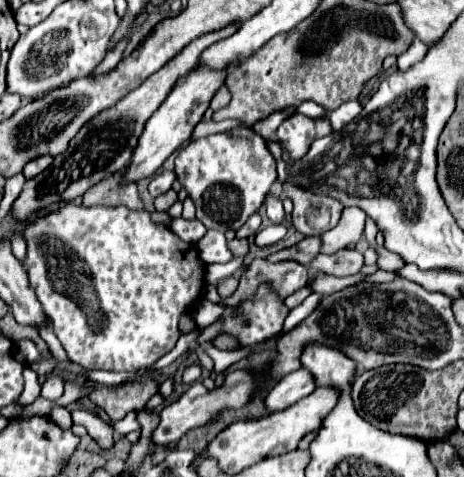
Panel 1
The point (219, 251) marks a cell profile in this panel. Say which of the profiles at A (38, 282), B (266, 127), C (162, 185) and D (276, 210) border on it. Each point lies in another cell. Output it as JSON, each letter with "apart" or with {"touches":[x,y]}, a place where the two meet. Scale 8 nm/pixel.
{"A":{"touches":[198,255]},"B":"apart","C":"apart","D":"apart"}

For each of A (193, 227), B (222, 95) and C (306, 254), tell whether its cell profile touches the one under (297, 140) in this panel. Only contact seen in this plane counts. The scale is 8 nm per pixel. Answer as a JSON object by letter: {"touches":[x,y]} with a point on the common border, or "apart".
{"A":"apart","B":"apart","C":"apart"}

